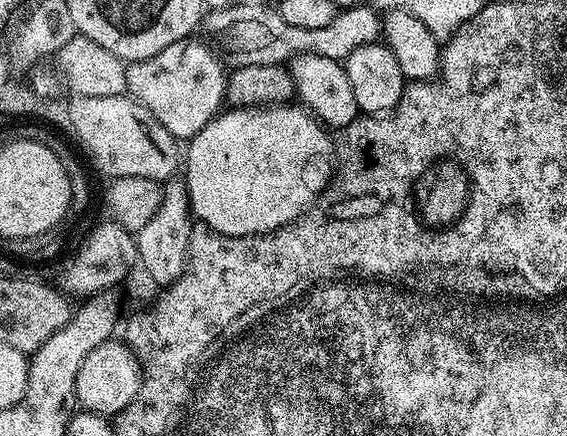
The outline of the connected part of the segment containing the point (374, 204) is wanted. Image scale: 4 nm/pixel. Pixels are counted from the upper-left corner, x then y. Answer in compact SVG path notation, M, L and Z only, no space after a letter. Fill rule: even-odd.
M434 152L434 160L426 160L426 168L418 168L418 176L410 176L410 192L402 192L402 196L366 196L366 208L410 208L410 212L366 212L366 216L418 216L418 232L458 232L458 224L466 224L466 208L474 208L474 168L466 168L466 160L458 160L458 152Z

